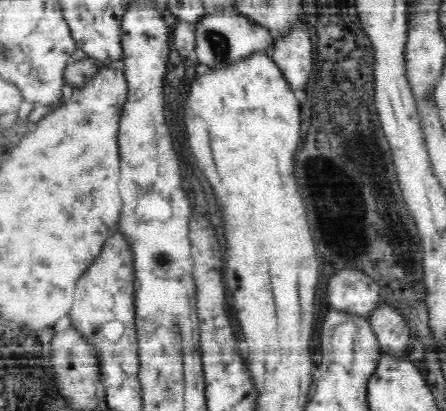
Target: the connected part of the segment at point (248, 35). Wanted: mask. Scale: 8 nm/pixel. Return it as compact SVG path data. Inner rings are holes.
M230 7L210 12L195 22L194 59L202 64L208 64L209 70L230 66L232 63L251 59L260 52L270 54L275 46L276 37L262 24L248 20Z

